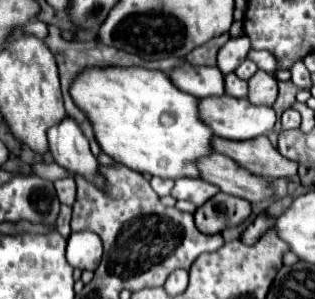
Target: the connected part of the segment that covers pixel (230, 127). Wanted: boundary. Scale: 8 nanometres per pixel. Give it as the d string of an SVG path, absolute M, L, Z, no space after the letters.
M223 95L201 99L199 103L201 119L213 129L217 137L223 139L255 139L269 133L277 121L273 107L253 105L247 99Z

